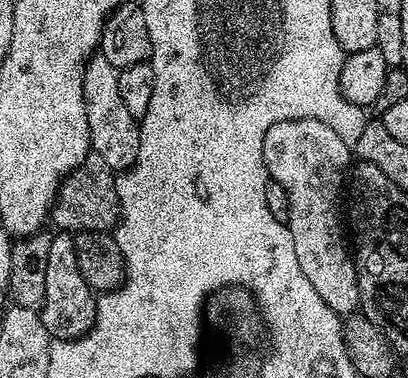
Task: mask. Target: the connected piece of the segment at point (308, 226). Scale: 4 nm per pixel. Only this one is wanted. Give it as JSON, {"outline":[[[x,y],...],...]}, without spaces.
{"outline":[[[313,117],[271,125],[264,140],[269,178],[288,192],[286,224],[294,239],[298,267],[310,279],[324,307],[336,315],[352,315],[360,309],[356,263],[349,242],[344,242],[344,225],[340,222],[339,189],[346,185],[348,153],[350,157],[350,147],[342,143],[342,135]]]}

